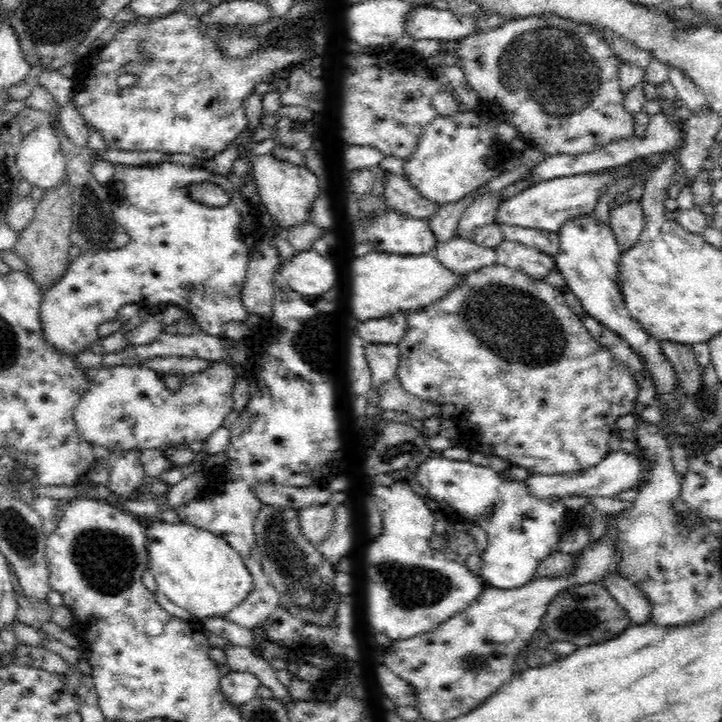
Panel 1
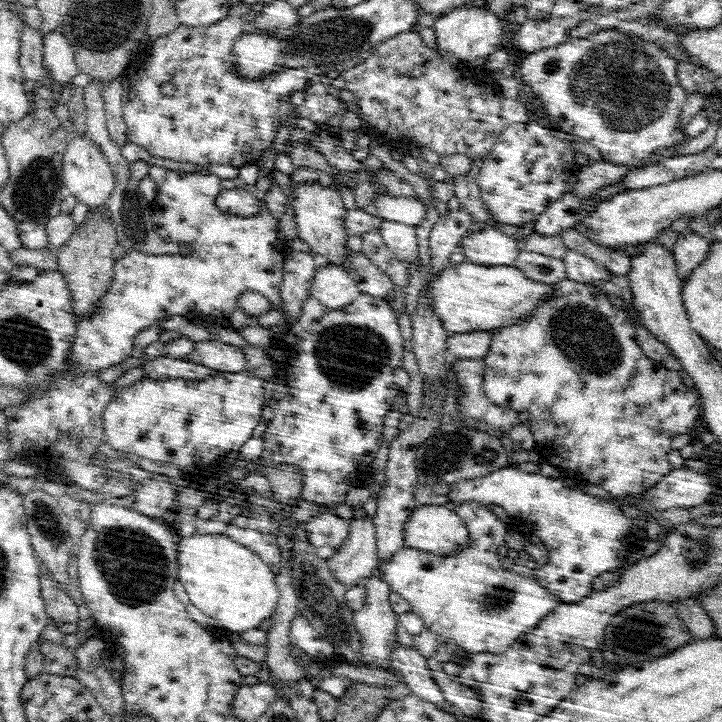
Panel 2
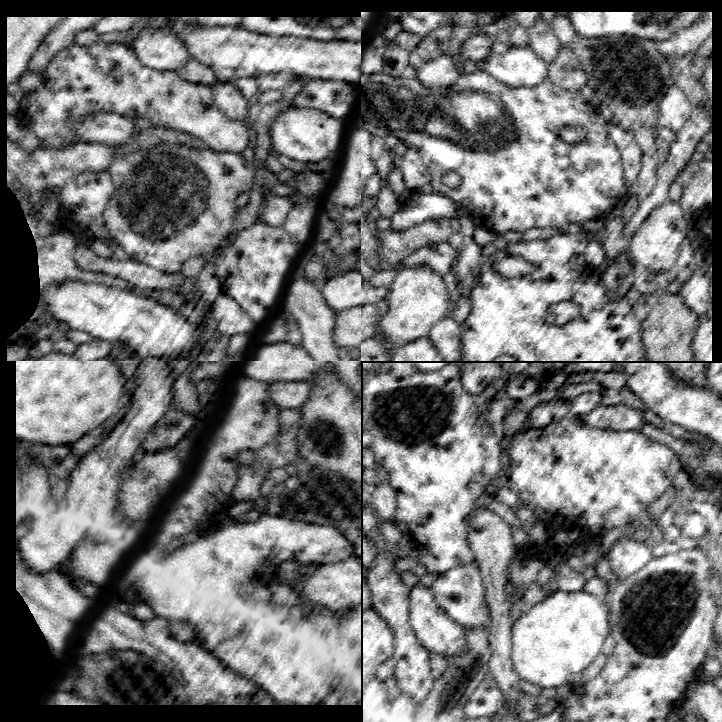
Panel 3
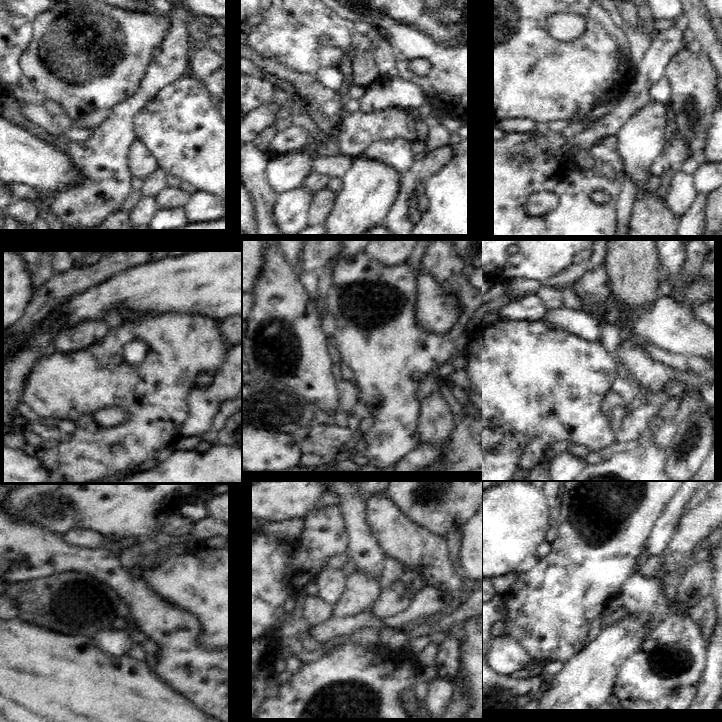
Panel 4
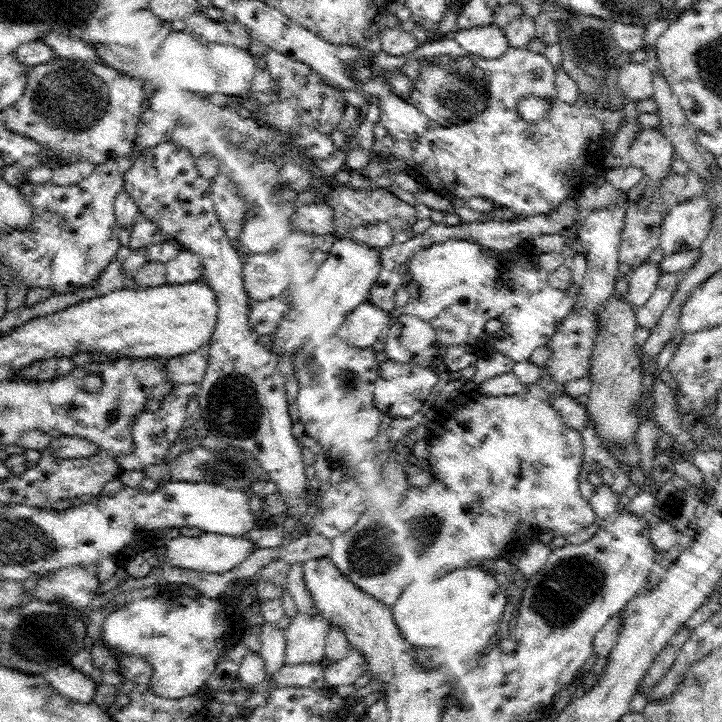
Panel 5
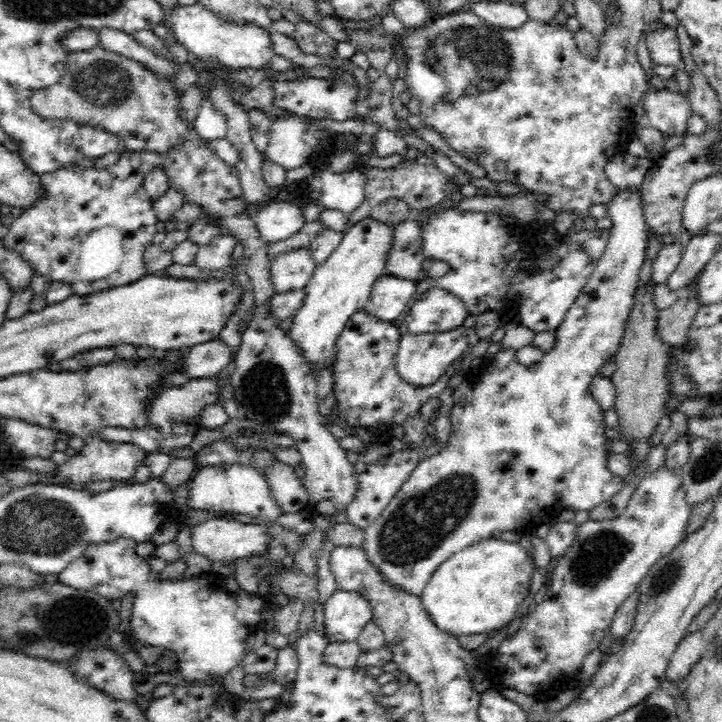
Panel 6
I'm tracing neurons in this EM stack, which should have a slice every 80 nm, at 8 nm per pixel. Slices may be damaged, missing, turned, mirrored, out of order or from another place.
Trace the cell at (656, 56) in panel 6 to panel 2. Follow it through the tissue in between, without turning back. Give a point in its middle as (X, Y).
(59, 61)

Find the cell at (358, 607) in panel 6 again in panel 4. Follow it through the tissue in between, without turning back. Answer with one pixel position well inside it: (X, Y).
(361, 593)

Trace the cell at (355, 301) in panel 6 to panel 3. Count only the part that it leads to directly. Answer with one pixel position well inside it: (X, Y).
(418, 298)

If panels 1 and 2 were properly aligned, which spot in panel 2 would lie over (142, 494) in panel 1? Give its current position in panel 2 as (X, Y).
(170, 502)

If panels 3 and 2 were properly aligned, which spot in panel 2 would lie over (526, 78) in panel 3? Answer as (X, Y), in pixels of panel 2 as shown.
(200, 19)

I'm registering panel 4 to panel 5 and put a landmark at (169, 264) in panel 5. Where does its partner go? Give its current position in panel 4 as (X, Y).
(187, 205)

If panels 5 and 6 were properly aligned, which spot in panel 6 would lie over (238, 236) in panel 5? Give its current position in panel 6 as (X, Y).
(270, 221)

